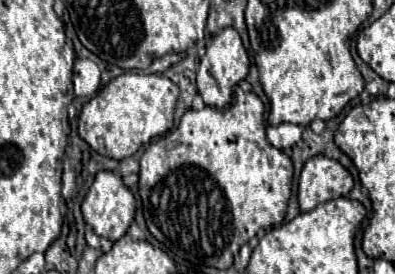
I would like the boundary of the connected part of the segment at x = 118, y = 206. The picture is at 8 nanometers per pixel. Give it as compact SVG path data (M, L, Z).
M98 171L96 179L82 203L84 221L94 227L94 233L100 237L106 237L110 241L118 241L122 235L126 235L126 231L134 219L134 211L136 211L136 199L134 199L132 191L122 183L122 177L118 177L114 171Z

